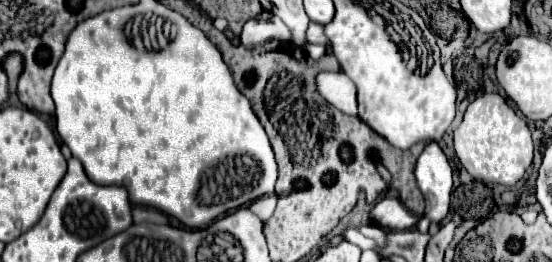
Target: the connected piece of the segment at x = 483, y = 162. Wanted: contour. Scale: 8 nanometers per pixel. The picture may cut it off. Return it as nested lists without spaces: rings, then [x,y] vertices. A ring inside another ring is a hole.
[[[498,92],[482,94],[474,102],[468,104],[460,126],[454,130],[454,150],[456,150],[460,164],[468,170],[468,174],[474,180],[484,182],[484,184],[496,182],[496,184],[504,184],[504,186],[514,186],[524,176],[518,170],[528,170],[528,166],[532,164],[532,138],[530,138],[526,120],[522,116],[518,116]],[[478,170],[490,170],[490,172],[482,174],[482,178],[478,178]]]

